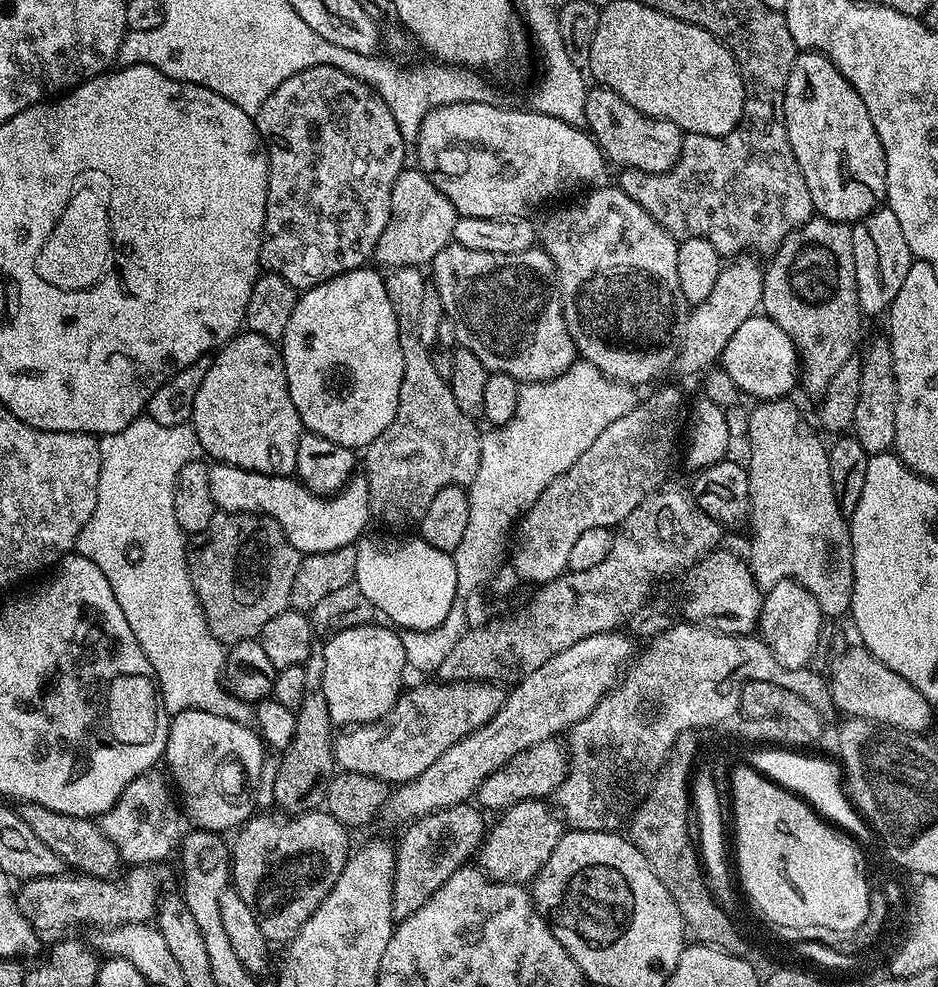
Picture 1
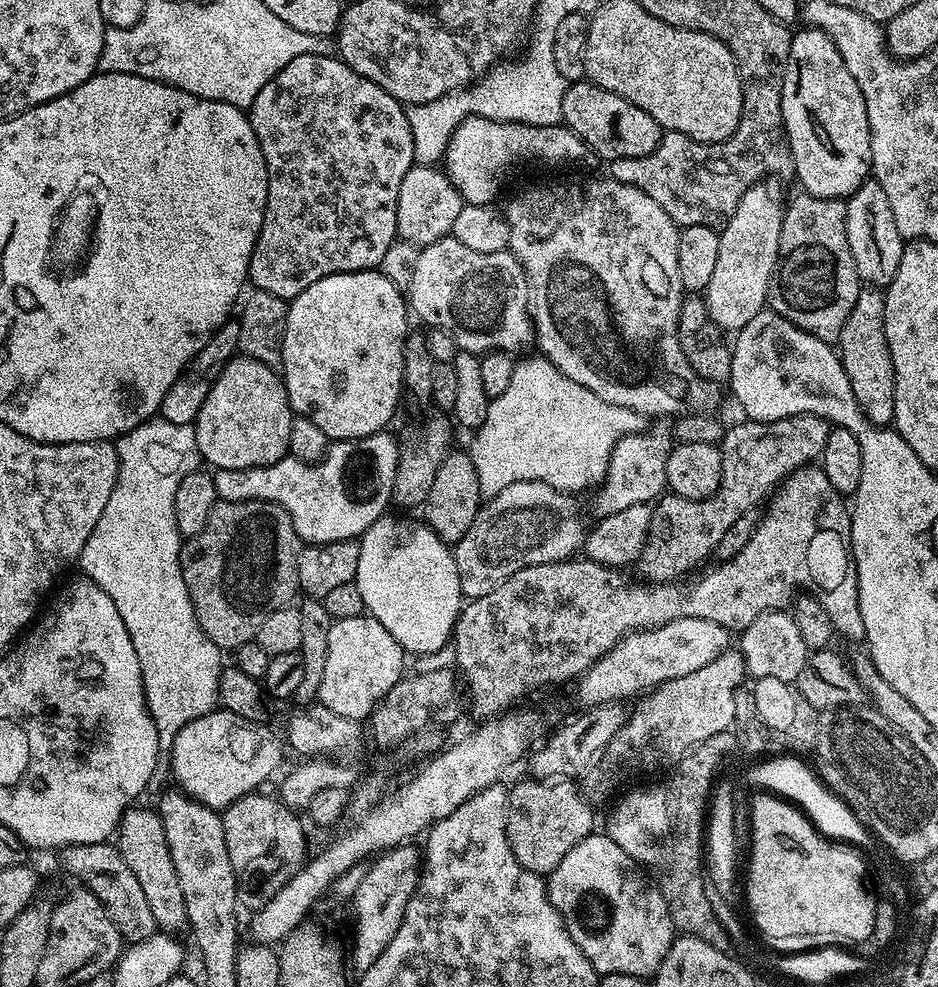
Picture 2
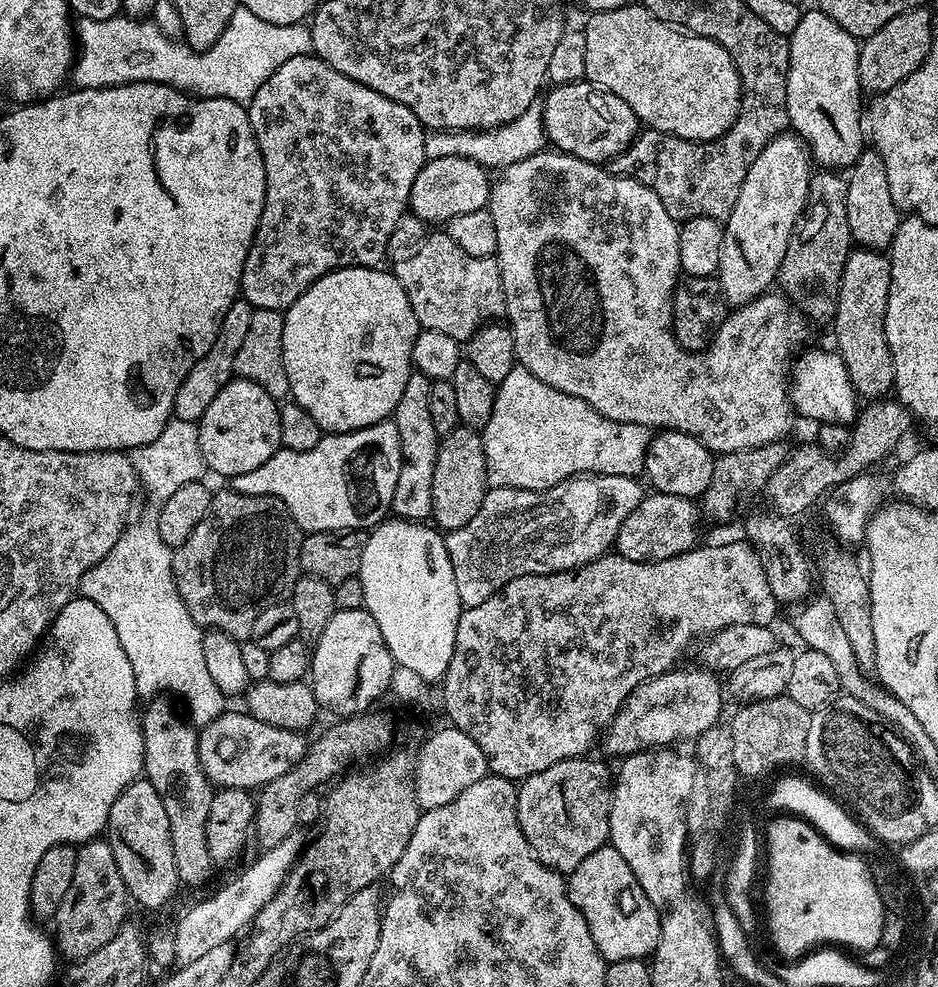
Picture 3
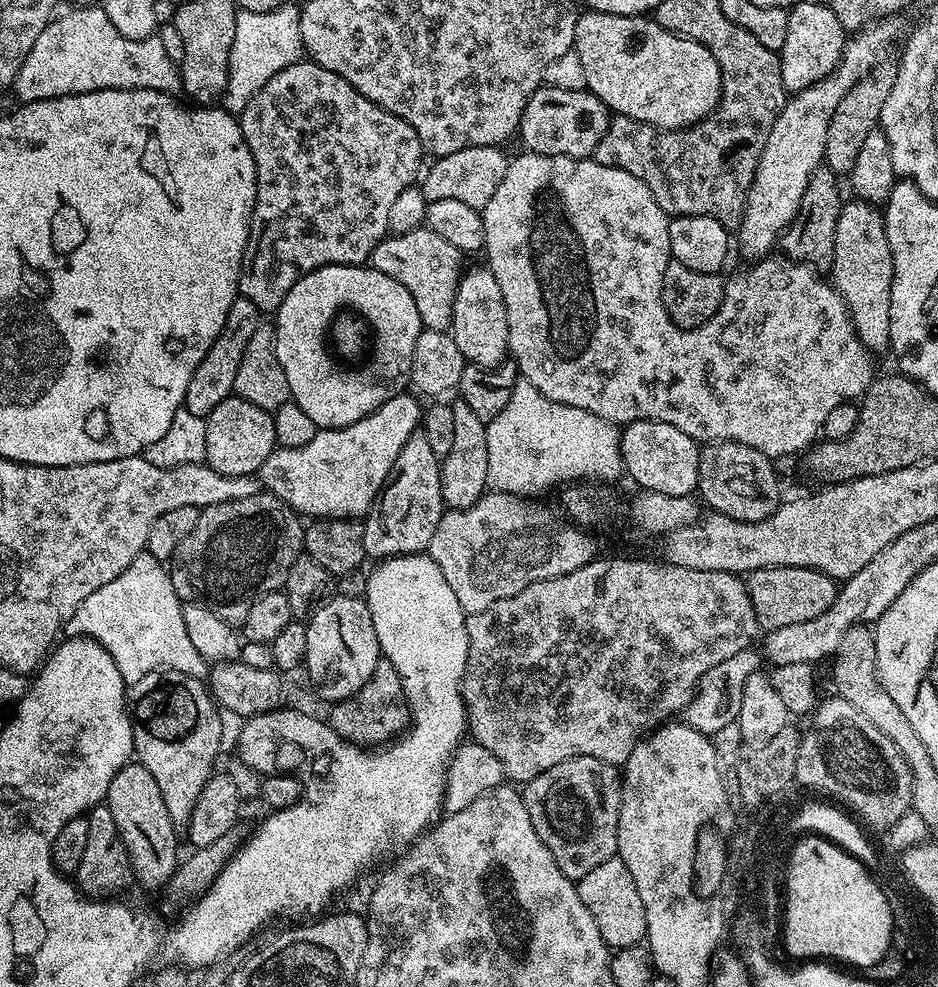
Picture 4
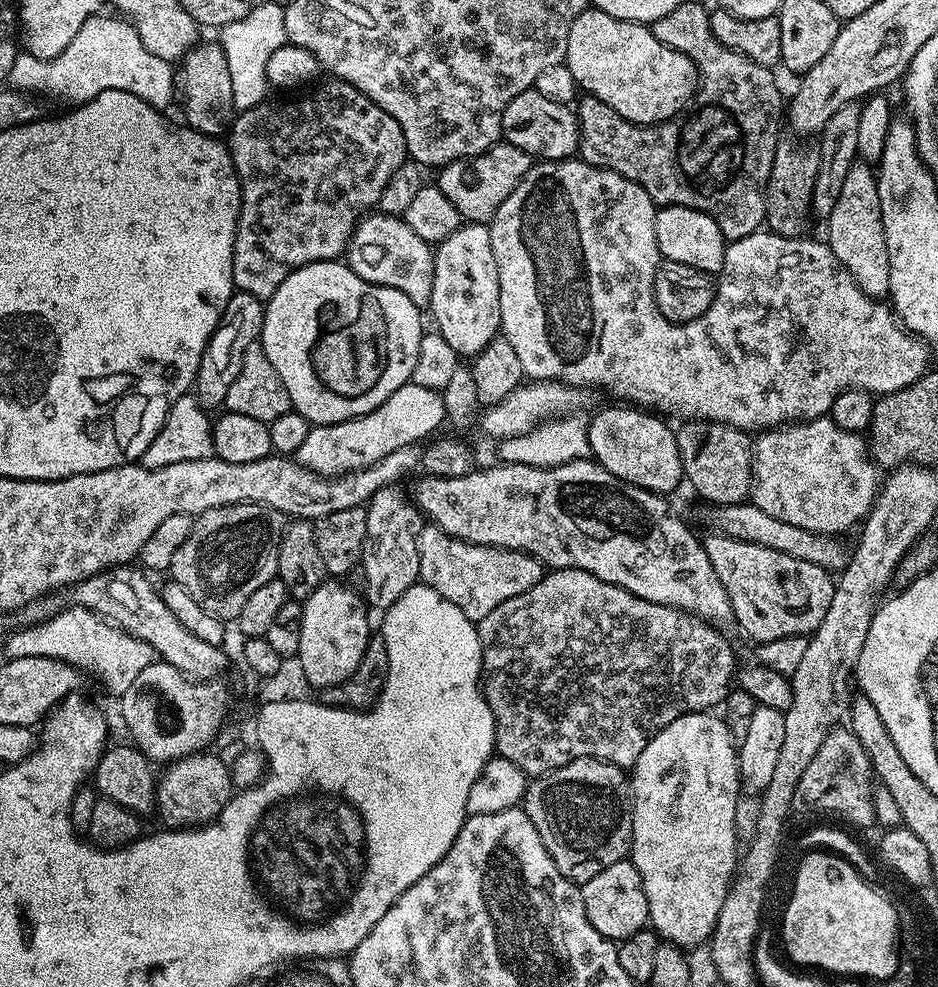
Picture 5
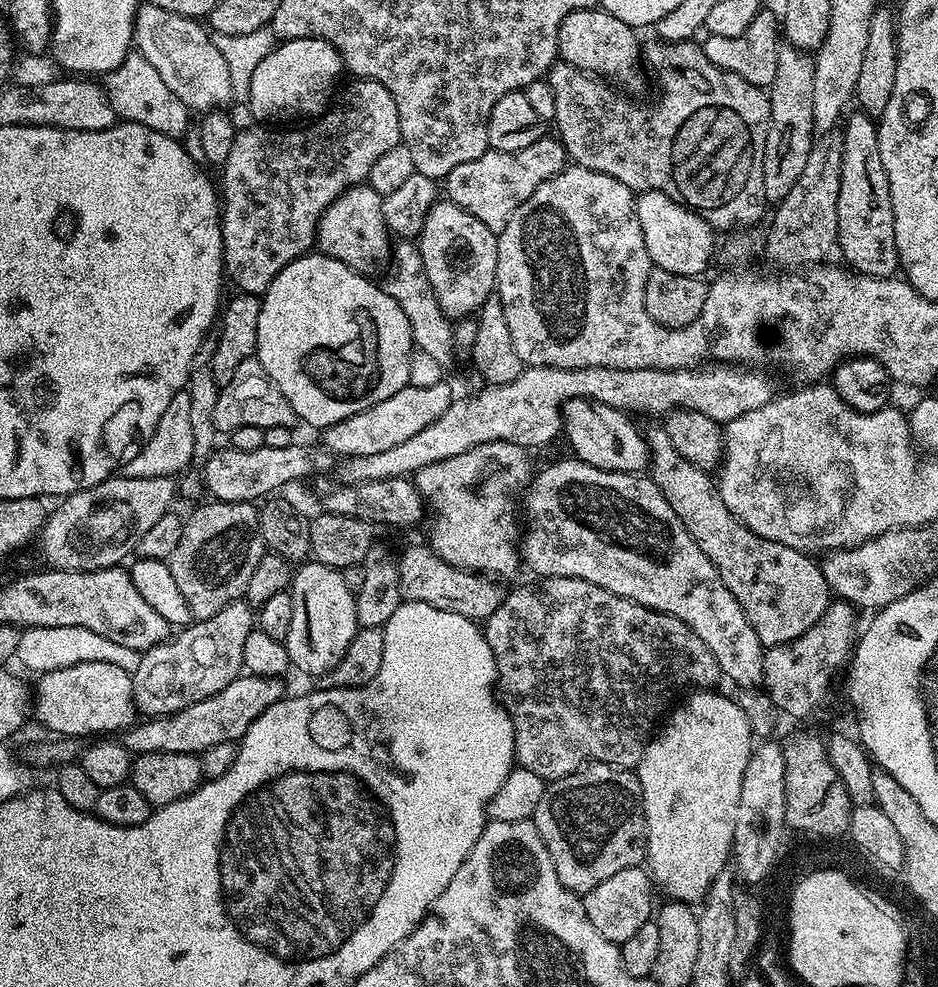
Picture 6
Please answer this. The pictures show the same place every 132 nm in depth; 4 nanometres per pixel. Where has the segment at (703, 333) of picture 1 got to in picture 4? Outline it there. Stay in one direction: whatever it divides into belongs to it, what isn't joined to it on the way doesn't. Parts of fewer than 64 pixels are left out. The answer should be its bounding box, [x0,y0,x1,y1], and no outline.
[738,15,904,262]

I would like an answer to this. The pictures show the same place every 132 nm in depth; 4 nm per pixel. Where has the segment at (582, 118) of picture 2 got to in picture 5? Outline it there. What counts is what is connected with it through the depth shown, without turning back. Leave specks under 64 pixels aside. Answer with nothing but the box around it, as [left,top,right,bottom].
[502,87,580,161]

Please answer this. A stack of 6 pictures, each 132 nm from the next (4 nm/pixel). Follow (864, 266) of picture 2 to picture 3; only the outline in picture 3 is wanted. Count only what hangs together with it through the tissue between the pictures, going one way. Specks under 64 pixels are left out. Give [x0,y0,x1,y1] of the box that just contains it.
[844,150,902,249]

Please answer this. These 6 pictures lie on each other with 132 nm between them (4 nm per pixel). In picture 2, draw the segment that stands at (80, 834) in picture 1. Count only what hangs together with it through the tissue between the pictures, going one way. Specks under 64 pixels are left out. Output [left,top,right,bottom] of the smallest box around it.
[59,843,158,944]

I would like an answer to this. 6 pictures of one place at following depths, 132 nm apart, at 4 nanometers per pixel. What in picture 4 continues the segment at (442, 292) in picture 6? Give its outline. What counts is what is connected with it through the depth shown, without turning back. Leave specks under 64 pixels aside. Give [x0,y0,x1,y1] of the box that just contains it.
[450,266,510,368]

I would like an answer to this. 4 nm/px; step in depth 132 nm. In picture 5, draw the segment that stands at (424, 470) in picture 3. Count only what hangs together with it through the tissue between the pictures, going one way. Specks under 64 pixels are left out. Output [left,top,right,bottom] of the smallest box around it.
[359,486,426,610]

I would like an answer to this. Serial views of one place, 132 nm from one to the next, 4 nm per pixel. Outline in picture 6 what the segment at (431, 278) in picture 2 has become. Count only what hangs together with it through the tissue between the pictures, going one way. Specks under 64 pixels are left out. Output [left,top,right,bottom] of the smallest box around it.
[315,184,390,270]

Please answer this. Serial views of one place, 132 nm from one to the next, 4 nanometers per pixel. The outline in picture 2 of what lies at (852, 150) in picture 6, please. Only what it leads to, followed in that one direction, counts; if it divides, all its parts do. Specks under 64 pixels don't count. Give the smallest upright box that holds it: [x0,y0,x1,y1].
[838,286,896,425]

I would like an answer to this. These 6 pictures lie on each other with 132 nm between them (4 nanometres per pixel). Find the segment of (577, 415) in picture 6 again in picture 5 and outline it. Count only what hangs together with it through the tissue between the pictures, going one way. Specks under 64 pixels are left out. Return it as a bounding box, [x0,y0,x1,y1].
[588,406,685,494]

